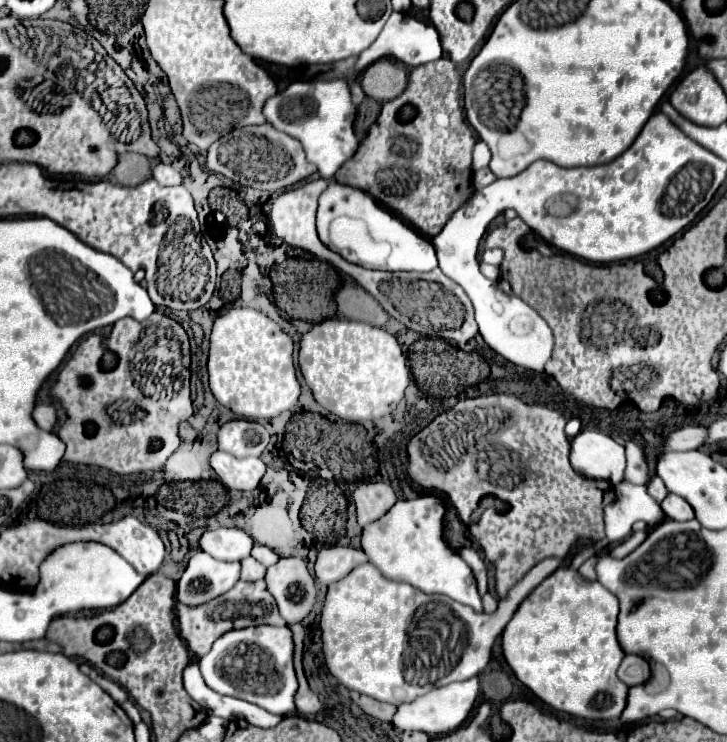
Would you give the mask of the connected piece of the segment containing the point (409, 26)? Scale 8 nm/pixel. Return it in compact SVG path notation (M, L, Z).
M392 13L390 19L386 21L382 33L378 35L378 39L358 55L354 71L352 71L352 79L356 79L362 73L362 69L366 69L366 65L370 65L370 61L380 61L384 57L392 57L396 61L402 61L408 67L418 67L418 65L436 61L442 57L442 45L440 45L438 31L432 25L426 25L406 13Z

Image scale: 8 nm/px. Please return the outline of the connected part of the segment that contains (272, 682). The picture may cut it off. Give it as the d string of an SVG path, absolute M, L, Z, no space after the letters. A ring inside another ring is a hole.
M288 625L246 627L224 633L212 645L210 653L200 657L200 671L206 685L218 685L214 687L216 693L244 699L274 715L286 717L288 713L296 711L294 693L298 691L298 681L292 657L294 657L294 641Z

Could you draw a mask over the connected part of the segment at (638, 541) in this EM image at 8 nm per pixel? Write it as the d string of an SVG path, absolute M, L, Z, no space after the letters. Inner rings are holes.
M646 527L644 531L636 531L636 533L632 533L624 543L620 543L620 545L614 547L614 549L610 549L610 555L616 557L616 559L622 559L622 557L630 555L638 545L642 545L642 541L646 541L646 537L650 535L652 529L654 529L654 527Z

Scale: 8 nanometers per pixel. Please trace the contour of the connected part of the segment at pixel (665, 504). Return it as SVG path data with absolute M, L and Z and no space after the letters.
M668 495L664 501L662 501L662 509L666 511L666 517L672 519L672 521L690 521L694 519L694 509L678 495Z

